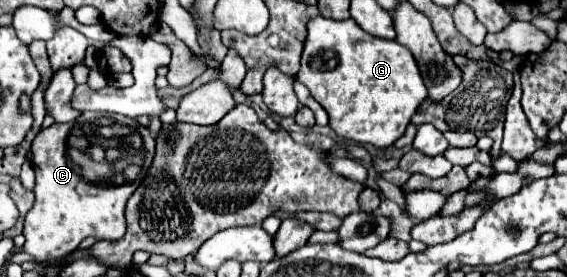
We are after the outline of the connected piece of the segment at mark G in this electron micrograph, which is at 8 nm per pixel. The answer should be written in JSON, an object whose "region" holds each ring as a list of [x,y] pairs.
{"region":[[[316,16],[308,22],[302,68],[296,78],[328,112],[330,128],[338,136],[376,148],[392,146],[428,96],[412,52],[396,40],[370,36],[352,18],[330,20]]]}

